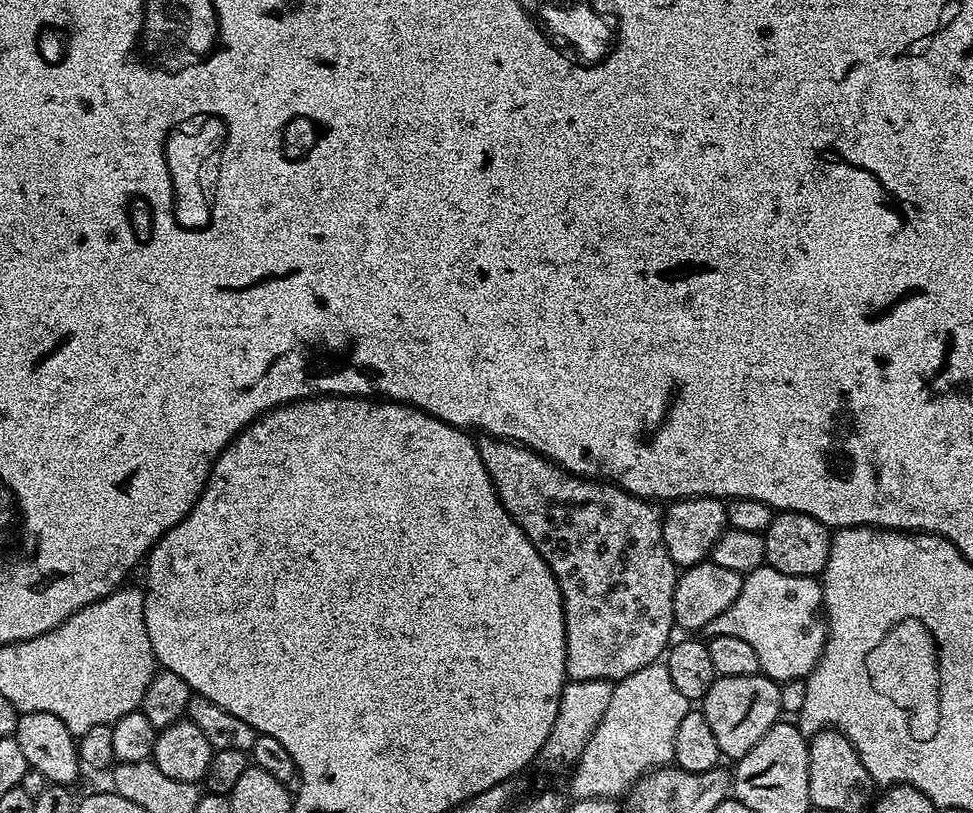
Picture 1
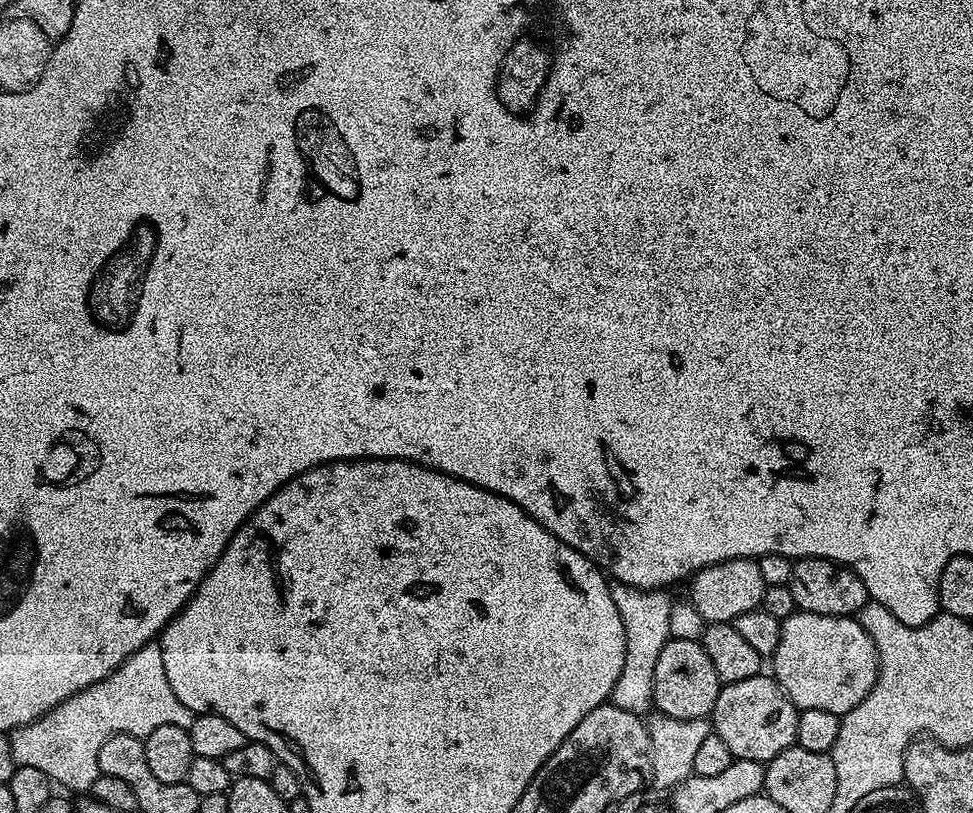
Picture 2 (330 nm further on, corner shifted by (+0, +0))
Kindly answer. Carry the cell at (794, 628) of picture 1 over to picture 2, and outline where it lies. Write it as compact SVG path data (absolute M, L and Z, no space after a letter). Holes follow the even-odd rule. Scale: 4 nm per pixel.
M795 611L790 618L786 618L780 622L780 637L778 638L778 650L774 650L774 654L770 658L771 675L774 677L777 685L788 695L788 701L795 704L800 710L826 710L830 714L843 718L850 710L854 710L866 698L866 694L870 694L870 690L876 684L876 679L880 673L880 655L876 652L874 642L870 638L870 634L866 634L866 630L862 630L859 619L851 616L823 616L822 614L810 614L809 612Z

